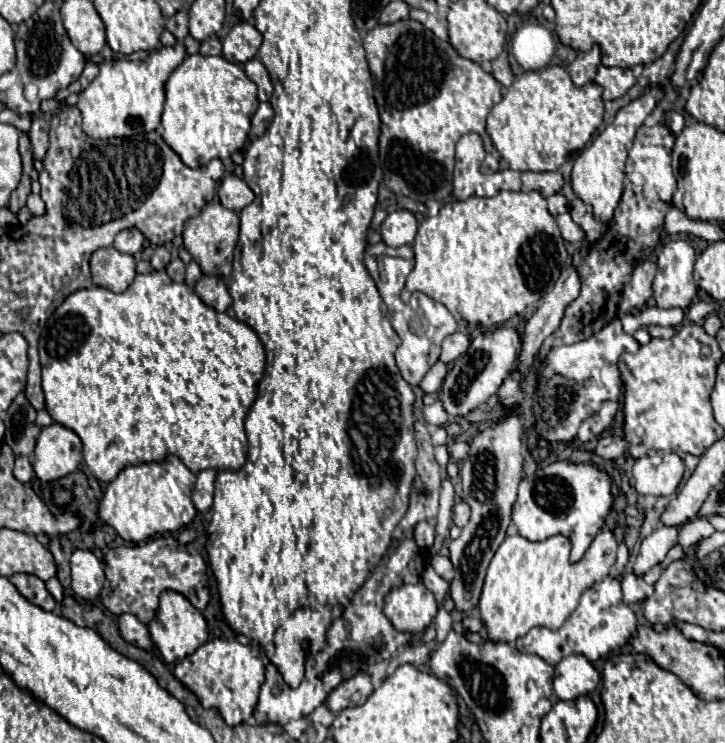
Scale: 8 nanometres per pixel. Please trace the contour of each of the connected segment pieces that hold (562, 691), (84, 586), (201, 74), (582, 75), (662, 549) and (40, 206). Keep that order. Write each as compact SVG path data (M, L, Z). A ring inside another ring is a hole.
M567 656L555 666L553 686L559 700L575 700L593 692L601 676L585 656Z
M91 550L71 554L71 588L83 600L95 600L103 588L103 564Z
M203 54L187 56L167 80L165 94L167 94L167 100L165 100L165 112L163 112L163 140L181 156L181 160L189 168L205 166L213 158L225 160L233 152L239 152L245 148L249 140L251 116L255 114L259 100L257 100L257 88L247 78L241 64L233 64L223 56L203 56Z
M595 44L589 52L583 52L579 54L567 68L567 72L571 74L571 80L575 86L585 86L589 82L595 80L595 72L597 72L597 66L601 64L601 50L599 46Z
M663 526L659 528L657 532L653 532L651 536L647 536L641 544L641 552L637 556L637 562L635 562L635 568L633 572L637 576L641 576L643 572L647 572L651 566L659 564L665 554L669 552L671 546L677 544L677 528L669 528L669 526Z
M33 188L33 192L31 192L31 196L29 196L29 200L27 200L27 208L29 208L29 212L31 212L33 216L43 216L43 214L45 214L45 202L41 200L37 188Z

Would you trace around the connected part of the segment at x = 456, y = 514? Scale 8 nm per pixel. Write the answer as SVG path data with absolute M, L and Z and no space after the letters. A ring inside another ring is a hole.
M461 500L461 502L457 502L455 508L453 508L453 522L455 522L459 528L463 528L463 526L467 524L467 520L469 520L469 506Z

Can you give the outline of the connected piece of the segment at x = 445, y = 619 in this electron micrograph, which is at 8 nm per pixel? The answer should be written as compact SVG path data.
M443 604L439 606L439 612L435 616L435 630L437 630L437 644L441 644L445 640L445 636L449 634L451 630L451 614L443 608Z

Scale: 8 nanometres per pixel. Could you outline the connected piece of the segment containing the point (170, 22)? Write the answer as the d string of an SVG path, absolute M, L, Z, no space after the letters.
M179 10L175 16L167 18L167 30L177 38L177 40L183 40L189 30L187 30L187 12Z

